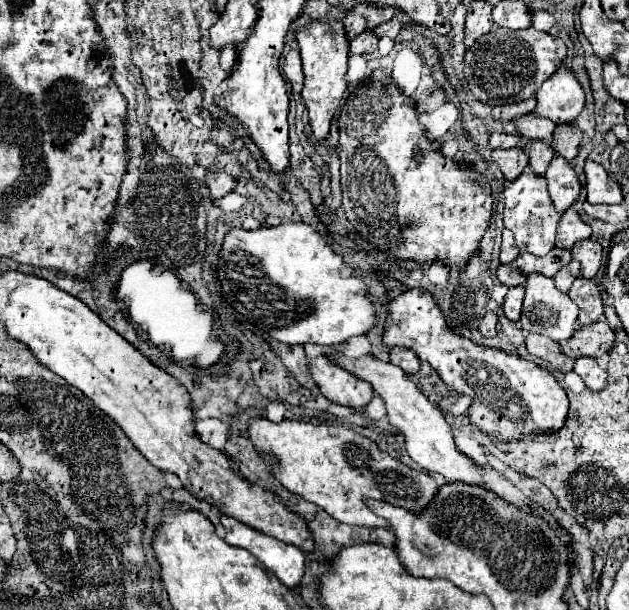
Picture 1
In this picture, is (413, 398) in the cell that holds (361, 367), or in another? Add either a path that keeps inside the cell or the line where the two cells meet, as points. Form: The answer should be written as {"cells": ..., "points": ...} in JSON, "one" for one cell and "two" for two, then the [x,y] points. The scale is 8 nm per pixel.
{"cells":"one","points":[[387,384]]}

